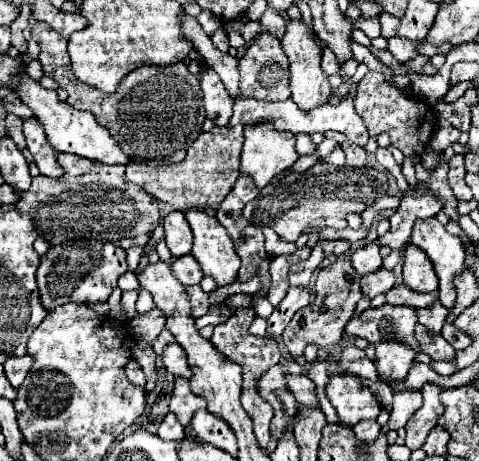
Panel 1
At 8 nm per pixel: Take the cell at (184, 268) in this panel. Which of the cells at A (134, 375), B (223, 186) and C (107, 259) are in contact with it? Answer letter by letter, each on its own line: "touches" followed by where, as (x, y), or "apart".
A: apart
B: apart
C: apart

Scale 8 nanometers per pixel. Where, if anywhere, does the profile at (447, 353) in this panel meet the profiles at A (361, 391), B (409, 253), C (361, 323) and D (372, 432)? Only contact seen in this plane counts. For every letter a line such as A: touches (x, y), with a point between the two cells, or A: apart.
A: apart
B: apart
C: touches (415, 337)
D: apart

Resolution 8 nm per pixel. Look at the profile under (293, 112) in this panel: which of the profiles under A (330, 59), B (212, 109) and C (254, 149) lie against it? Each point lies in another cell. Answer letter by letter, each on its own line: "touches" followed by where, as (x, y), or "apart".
A: apart
B: touches (232, 112)
C: touches (272, 125)

